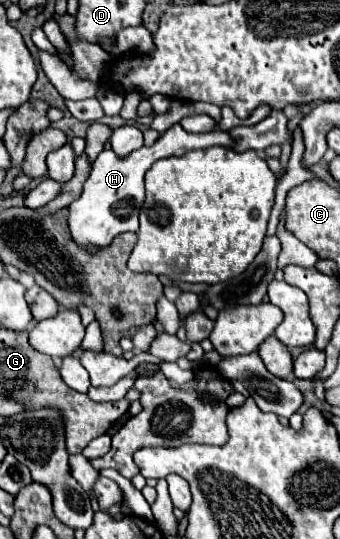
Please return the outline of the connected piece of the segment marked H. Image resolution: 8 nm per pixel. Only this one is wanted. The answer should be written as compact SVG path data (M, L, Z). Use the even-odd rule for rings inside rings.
M179 124L171 126L167 132L161 134L161 138L151 146L143 146L135 150L135 154L129 154L127 158L117 158L113 150L103 150L97 160L93 162L91 174L83 182L81 196L69 206L67 214L67 226L71 232L73 242L83 250L93 248L105 248L111 244L111 240L117 234L123 232L137 232L139 230L139 208L145 200L145 188L143 188L143 176L145 172L155 164L155 160L167 158L167 156L181 156L187 150L195 148L211 148L211 146L231 146L233 140L227 132L203 132L203 134L189 134Z

